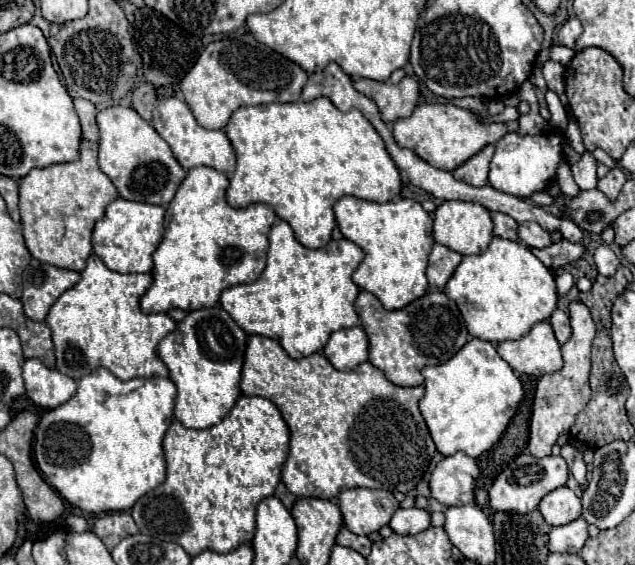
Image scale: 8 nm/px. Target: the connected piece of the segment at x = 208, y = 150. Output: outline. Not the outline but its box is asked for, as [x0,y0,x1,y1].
[152,96,236,174]

